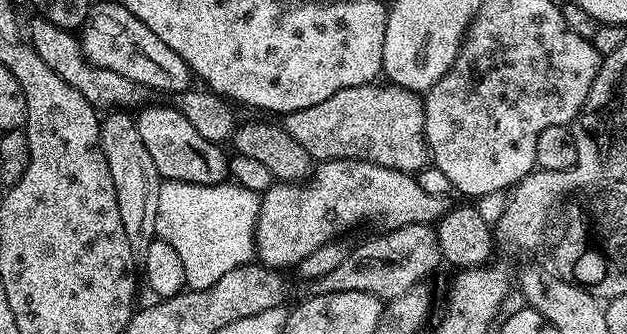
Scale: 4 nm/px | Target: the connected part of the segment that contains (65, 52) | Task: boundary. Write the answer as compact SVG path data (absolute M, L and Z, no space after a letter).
M35 16L29 32L27 31L27 36L31 46L41 56L41 60L44 60L45 64L48 64L49 68L52 68L57 76L61 76L67 84L73 84L73 88L77 88L77 92L81 92L81 96L85 96L85 100L89 100L91 106L96 108L132 108L131 106L135 106L134 108L139 108L144 105L144 87L117 72L109 72L105 68L94 66L85 56L82 41L72 31L62 29L47 18Z

